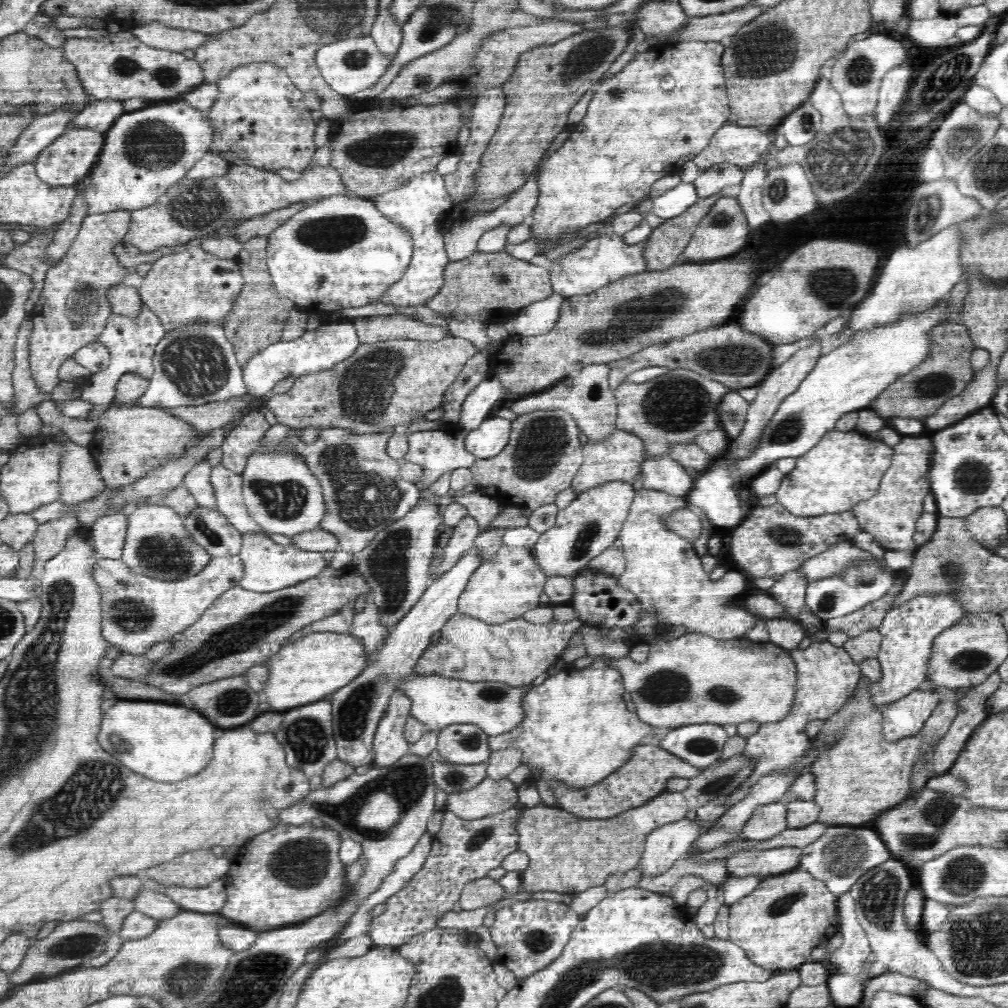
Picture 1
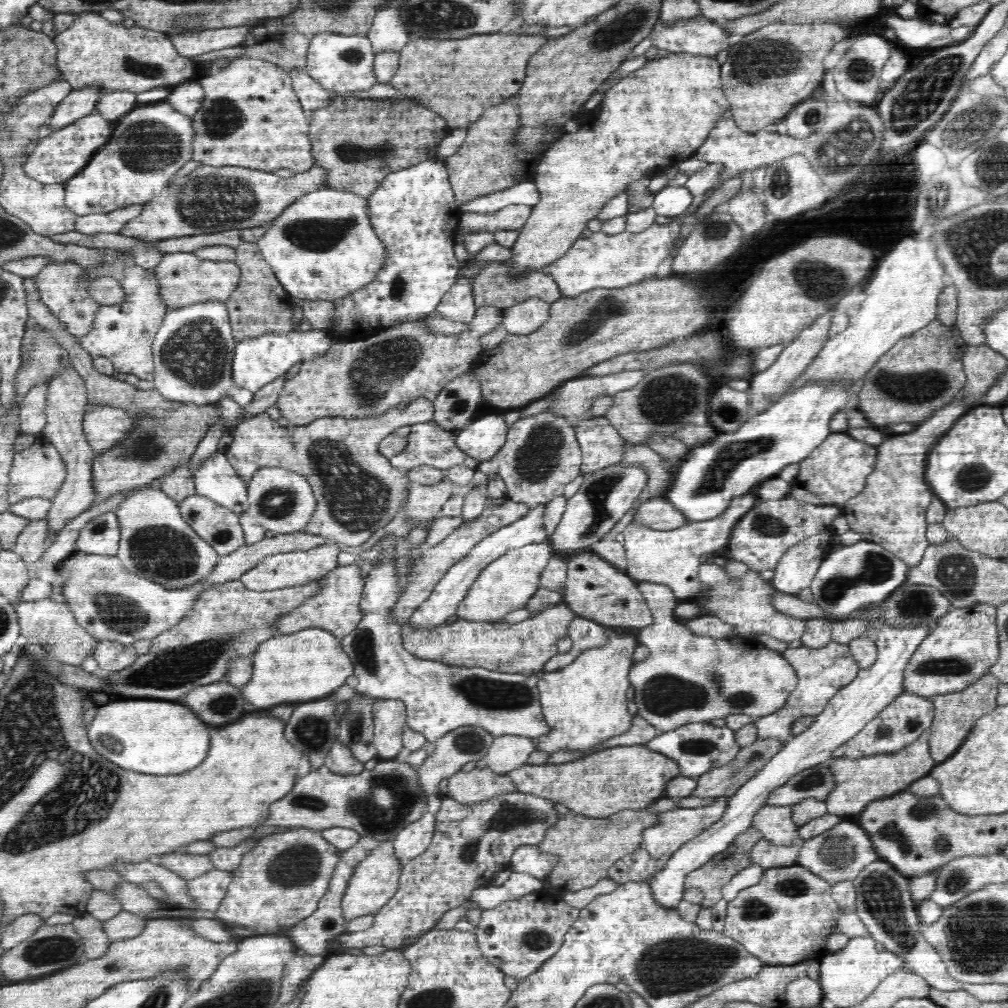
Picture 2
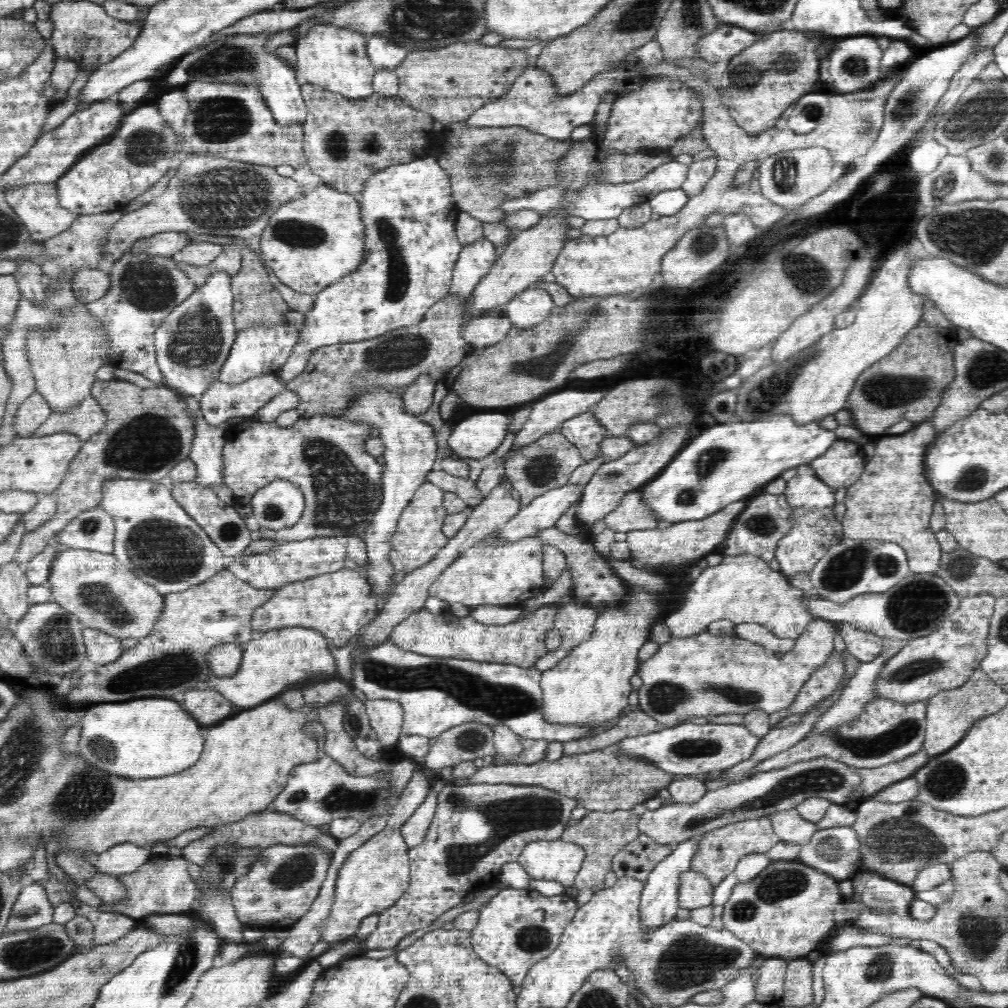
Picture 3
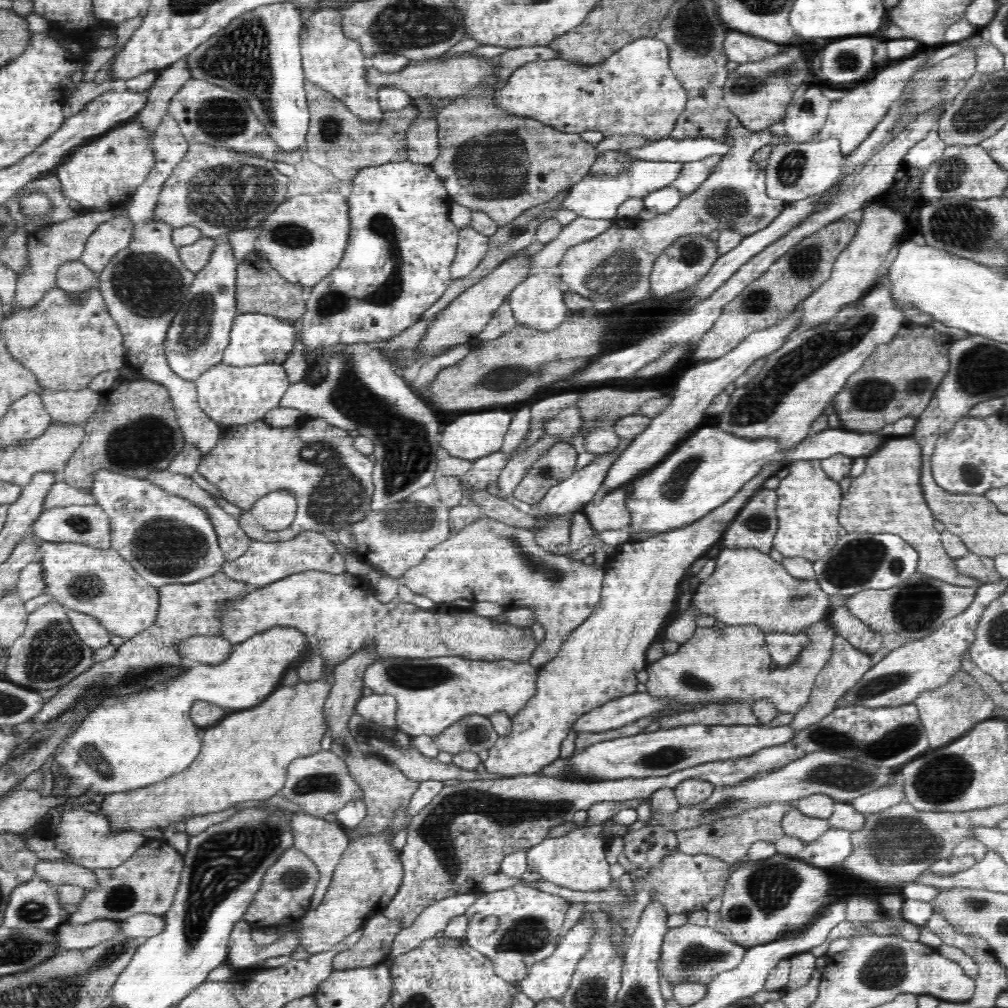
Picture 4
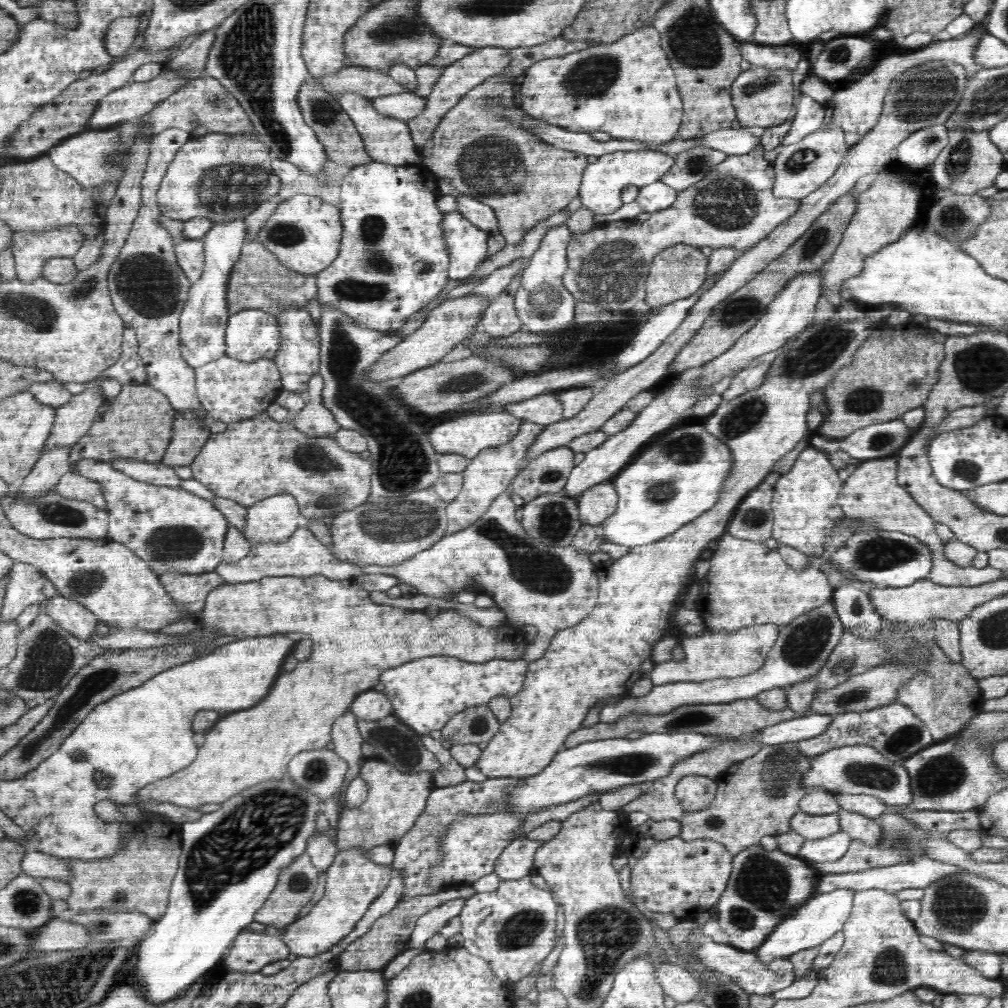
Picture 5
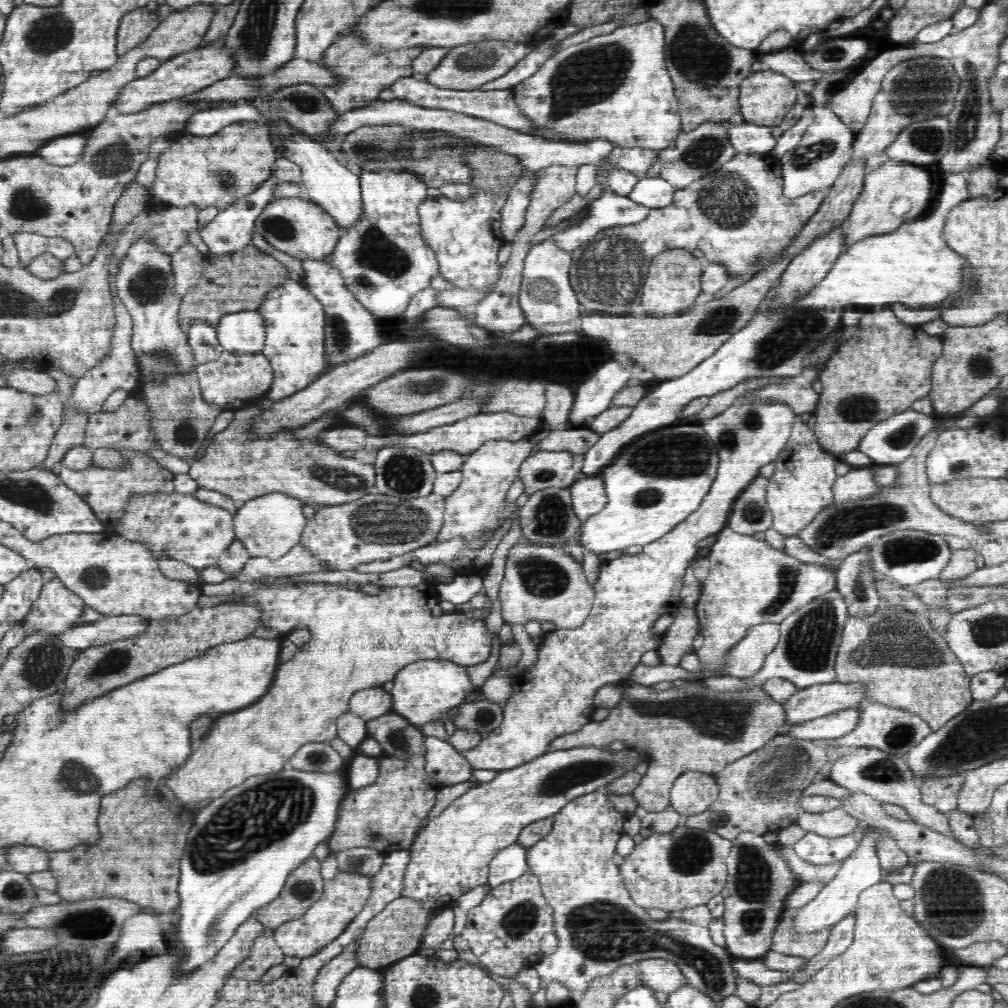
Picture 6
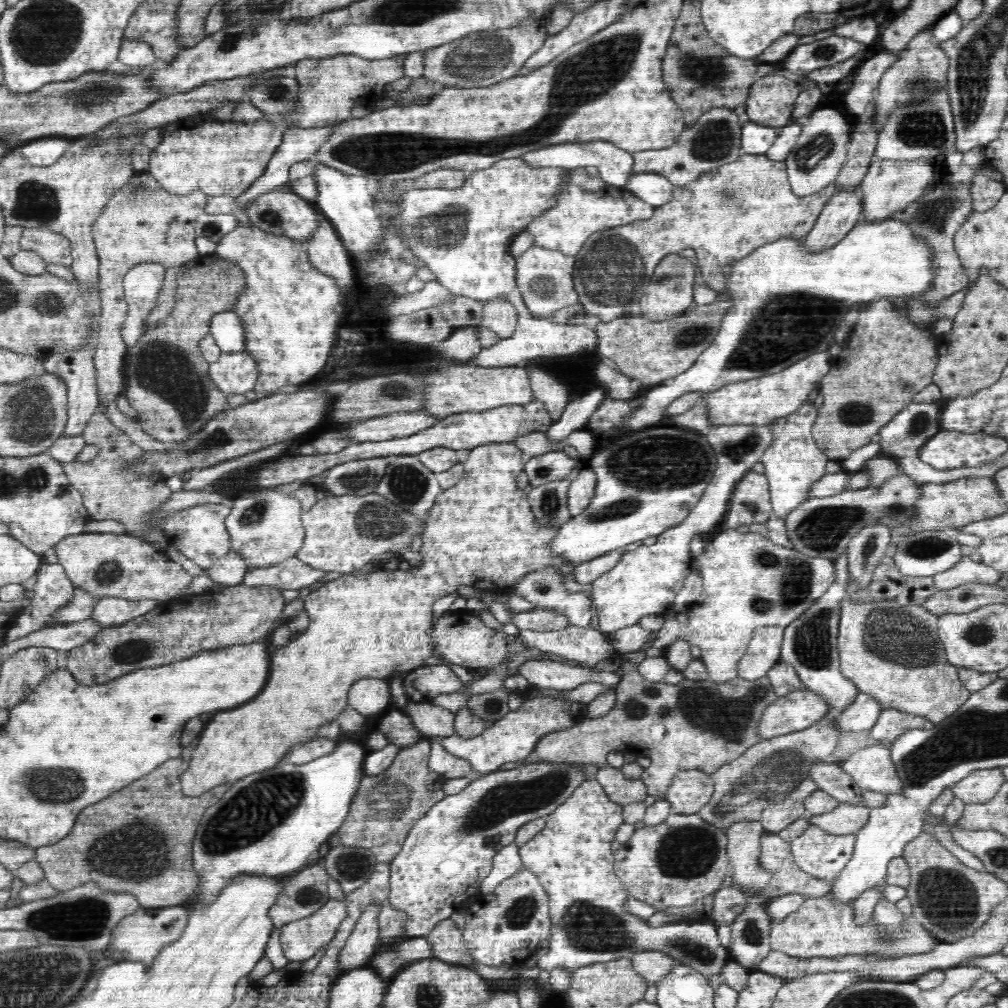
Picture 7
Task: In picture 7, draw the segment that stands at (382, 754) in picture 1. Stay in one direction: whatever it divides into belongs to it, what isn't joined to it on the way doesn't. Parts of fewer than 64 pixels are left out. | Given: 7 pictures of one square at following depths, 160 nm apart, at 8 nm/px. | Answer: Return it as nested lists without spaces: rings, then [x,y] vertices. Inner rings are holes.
[[[362,678],[362,680],[356,680],[348,692],[347,703],[365,717],[383,715],[392,709],[389,679]]]

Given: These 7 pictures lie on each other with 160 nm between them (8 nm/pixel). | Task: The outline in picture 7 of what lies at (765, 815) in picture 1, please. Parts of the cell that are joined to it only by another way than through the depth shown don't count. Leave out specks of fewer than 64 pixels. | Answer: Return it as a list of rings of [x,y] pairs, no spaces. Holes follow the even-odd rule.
[[[840,803],[830,813],[810,816],[809,823],[820,826],[820,829],[828,834],[844,835],[857,834],[864,826],[870,816],[870,808],[856,806],[848,803]]]

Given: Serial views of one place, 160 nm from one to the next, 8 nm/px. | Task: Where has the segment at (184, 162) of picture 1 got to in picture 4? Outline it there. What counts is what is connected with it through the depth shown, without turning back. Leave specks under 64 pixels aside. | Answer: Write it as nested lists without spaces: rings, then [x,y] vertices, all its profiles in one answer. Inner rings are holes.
[[[134,118],[118,127],[111,129],[103,135],[78,146],[72,153],[56,168],[54,172],[61,182],[62,194],[70,200],[75,200],[87,209],[87,212],[104,212],[118,209],[127,204],[129,198],[135,193],[148,174],[152,172],[156,157],[152,148],[154,134],[148,133],[146,127]]]

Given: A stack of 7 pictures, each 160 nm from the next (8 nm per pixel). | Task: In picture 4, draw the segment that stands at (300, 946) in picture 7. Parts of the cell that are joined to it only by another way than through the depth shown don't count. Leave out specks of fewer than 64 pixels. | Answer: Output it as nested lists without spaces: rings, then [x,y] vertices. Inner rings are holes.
[[[384,830],[349,842],[334,870],[324,900],[316,910],[310,909],[299,921],[302,949],[310,955],[326,952],[352,932],[363,928],[370,917],[382,915],[398,892],[404,876],[400,851],[392,845],[394,838],[395,834]]]

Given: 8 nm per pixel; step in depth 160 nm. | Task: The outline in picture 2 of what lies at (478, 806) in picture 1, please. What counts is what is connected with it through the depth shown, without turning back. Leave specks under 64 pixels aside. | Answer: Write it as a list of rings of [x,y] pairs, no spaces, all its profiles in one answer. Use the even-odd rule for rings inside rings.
[[[485,767],[469,772],[459,770],[449,779],[447,796],[464,805],[478,805],[501,795],[518,792],[509,776],[498,775]]]

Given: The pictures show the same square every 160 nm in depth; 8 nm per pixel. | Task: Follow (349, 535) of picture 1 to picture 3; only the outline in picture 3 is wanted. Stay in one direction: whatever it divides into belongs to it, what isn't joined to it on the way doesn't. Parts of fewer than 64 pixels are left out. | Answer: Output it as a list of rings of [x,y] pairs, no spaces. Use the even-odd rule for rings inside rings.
[[[429,374],[418,376],[410,386],[402,390],[403,409],[412,416],[420,416],[430,410],[436,388],[440,382],[433,380]],[[314,415],[300,419],[294,426],[283,428],[276,422],[257,422],[248,420],[243,424],[232,425],[226,432],[226,444],[222,450],[224,459],[224,484],[232,490],[235,502],[250,503],[252,495],[273,480],[286,479],[304,493],[305,508],[302,518],[294,525],[282,530],[270,530],[261,527],[256,538],[272,541],[301,541],[324,536],[342,538],[354,534],[360,538],[371,525],[374,513],[382,502],[382,468],[375,456],[364,448],[364,444],[375,435],[374,428],[362,422],[349,422],[342,417]]]

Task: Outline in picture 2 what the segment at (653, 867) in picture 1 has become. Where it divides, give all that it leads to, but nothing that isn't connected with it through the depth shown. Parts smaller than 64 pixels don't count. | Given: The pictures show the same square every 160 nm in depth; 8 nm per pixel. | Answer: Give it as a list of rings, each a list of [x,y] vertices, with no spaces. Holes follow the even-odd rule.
[[[718,796],[709,799],[707,805],[703,808],[678,808],[674,811],[664,812],[658,816],[658,824],[650,826],[643,833],[644,849],[650,853],[652,858],[658,858],[661,862],[667,860],[690,840],[699,836],[710,828],[714,822],[719,821],[728,810],[728,800],[730,797]]]

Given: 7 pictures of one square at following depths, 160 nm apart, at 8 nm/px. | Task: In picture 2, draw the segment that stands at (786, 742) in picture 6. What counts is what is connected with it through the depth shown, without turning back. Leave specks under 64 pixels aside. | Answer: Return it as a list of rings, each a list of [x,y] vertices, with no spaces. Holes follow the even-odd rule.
[[[750,826],[727,850],[710,858],[704,866],[689,872],[685,876],[684,890],[700,889],[704,897],[700,906],[712,909],[723,900],[722,886],[726,886],[738,871],[750,865],[748,855],[761,840],[764,840],[764,835]]]

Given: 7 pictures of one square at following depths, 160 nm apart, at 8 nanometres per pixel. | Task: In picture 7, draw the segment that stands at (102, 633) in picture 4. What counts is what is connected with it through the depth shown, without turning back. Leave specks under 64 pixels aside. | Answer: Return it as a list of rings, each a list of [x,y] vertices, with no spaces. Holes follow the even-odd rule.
[[[43,561],[36,578],[32,588],[33,602],[22,608],[22,614],[6,632],[6,643],[48,627],[54,612],[64,608],[74,596],[74,585],[60,564],[46,564]]]

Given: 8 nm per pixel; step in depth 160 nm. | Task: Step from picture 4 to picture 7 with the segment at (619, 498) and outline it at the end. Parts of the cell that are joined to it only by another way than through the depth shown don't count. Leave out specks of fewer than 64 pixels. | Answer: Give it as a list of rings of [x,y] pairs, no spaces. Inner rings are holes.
[[[582,464],[578,474],[571,480],[567,494],[568,511],[573,517],[588,508],[594,496],[596,482],[596,473],[587,464]]]

